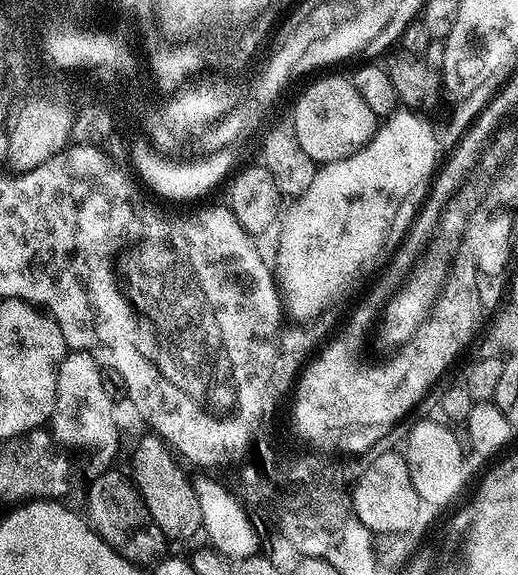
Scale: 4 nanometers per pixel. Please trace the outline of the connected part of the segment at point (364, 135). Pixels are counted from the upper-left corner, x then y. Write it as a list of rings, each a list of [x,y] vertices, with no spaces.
[[[324,74],[316,78],[321,80],[311,81],[313,84],[297,98],[296,109],[290,117],[300,145],[320,166],[341,160],[365,148],[372,141],[372,135],[378,127],[378,118],[370,106],[362,102],[362,94],[358,94],[351,79],[344,77],[343,80],[340,76],[328,75],[332,74]]]

